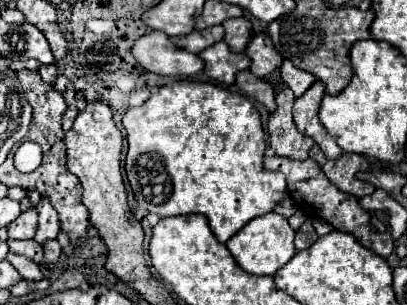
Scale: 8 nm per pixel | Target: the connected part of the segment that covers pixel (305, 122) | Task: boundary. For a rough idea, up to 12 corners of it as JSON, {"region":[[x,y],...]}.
{"region":[[316,80],[294,102],[298,130],[336,160],[342,148],[318,118],[324,84]]}

